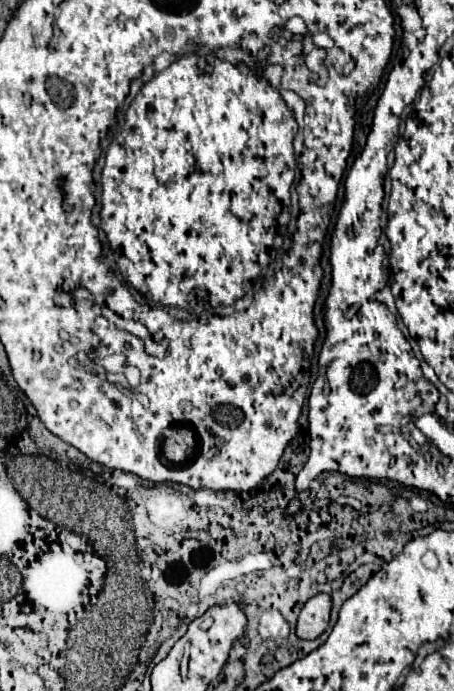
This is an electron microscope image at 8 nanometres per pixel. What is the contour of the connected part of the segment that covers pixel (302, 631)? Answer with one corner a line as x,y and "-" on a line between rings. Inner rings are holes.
317,594
313,596
301,610
297,620
297,636
301,640
315,640
319,638
329,626
329,612
331,612
331,596

